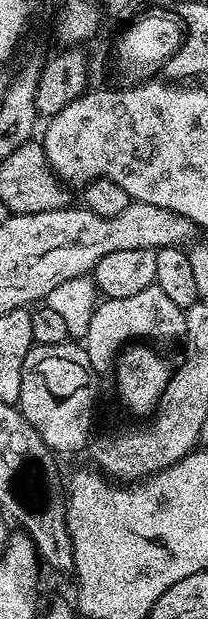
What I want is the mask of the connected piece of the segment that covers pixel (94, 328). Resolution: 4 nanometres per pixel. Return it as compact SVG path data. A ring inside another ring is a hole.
M156 284L142 289L131 297L101 300L93 311L88 331L82 338L82 346L90 358L90 365L98 375L113 368L120 350L133 341L150 339L176 339L188 329L185 308L174 305L170 297Z

